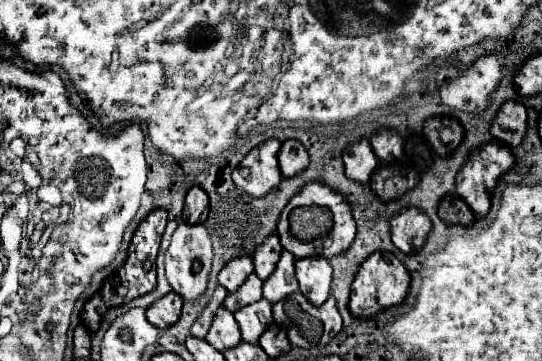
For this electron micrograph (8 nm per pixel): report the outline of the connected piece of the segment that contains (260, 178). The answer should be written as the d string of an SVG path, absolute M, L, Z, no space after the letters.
M267 139L259 143L255 149L251 149L241 165L249 167L249 177L243 177L239 169L233 171L233 181L239 189L253 197L263 197L267 191L271 191L281 181L281 169L277 165L277 151L281 147L279 139Z

